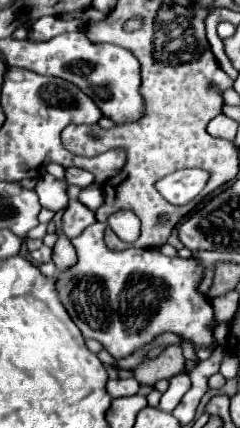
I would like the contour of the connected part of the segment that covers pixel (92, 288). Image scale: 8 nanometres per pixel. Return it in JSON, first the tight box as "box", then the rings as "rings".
{"box":[56,223,214,359],"rings":[[[92,223],[82,231],[82,235],[70,239],[78,253],[78,263],[66,271],[58,273],[56,277],[56,289],[58,295],[72,317],[72,321],[78,325],[82,335],[86,339],[98,339],[110,355],[116,359],[124,359],[132,355],[134,351],[142,349],[144,345],[152,343],[162,333],[174,333],[184,339],[190,339],[198,347],[212,345],[212,331],[208,331],[214,311],[210,305],[210,299],[200,293],[200,281],[204,267],[194,257],[182,259],[182,257],[162,257],[158,249],[126,249],[126,251],[110,251],[104,245],[104,229],[106,223]]]}

